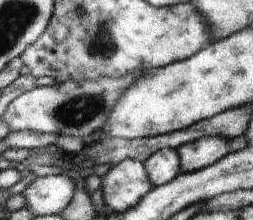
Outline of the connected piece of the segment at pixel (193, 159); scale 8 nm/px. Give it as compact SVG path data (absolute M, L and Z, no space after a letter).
M202 137L192 143L184 143L176 149L180 170L184 173L196 172L213 165L230 152L229 140L224 137Z

